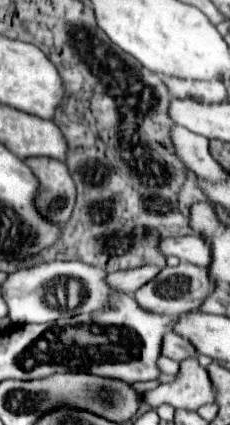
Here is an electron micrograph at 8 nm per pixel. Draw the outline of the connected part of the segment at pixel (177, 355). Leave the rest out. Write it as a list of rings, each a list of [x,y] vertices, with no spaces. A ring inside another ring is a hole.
[[[168,332],[162,338],[162,356],[168,356],[172,360],[184,360],[184,358],[194,358],[196,350],[188,340],[182,340],[182,336]]]

